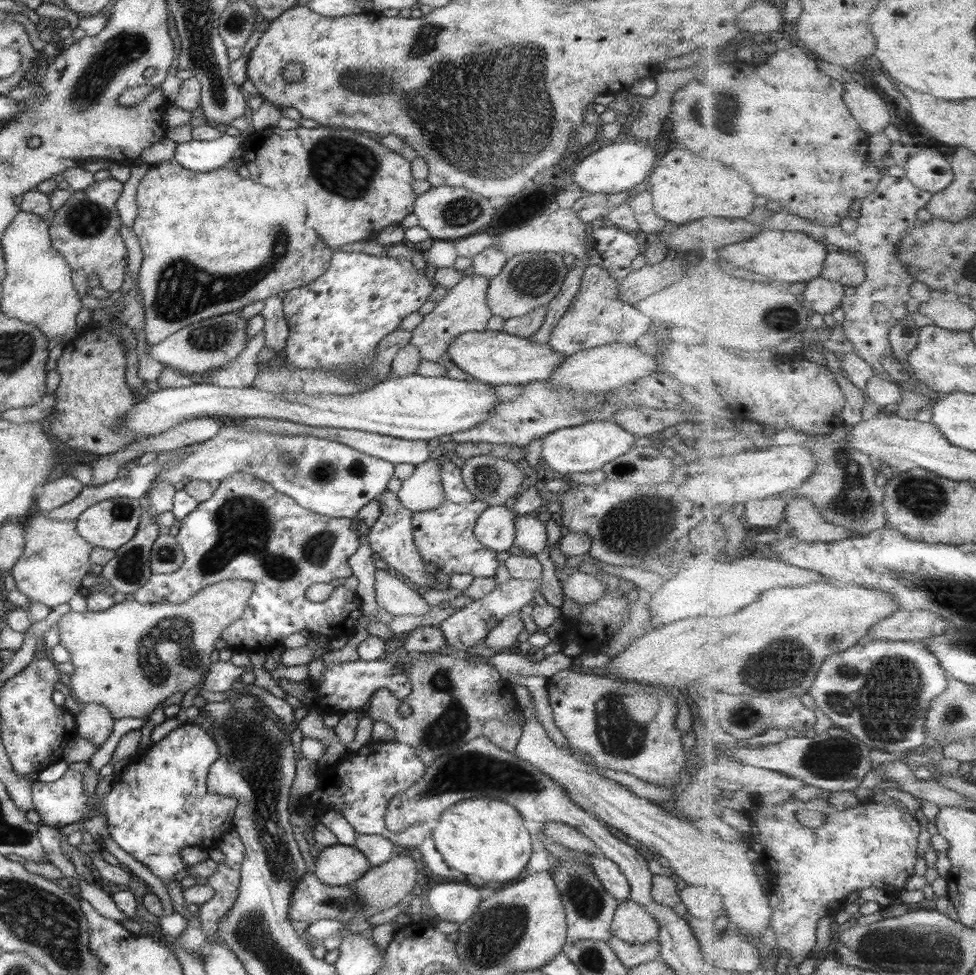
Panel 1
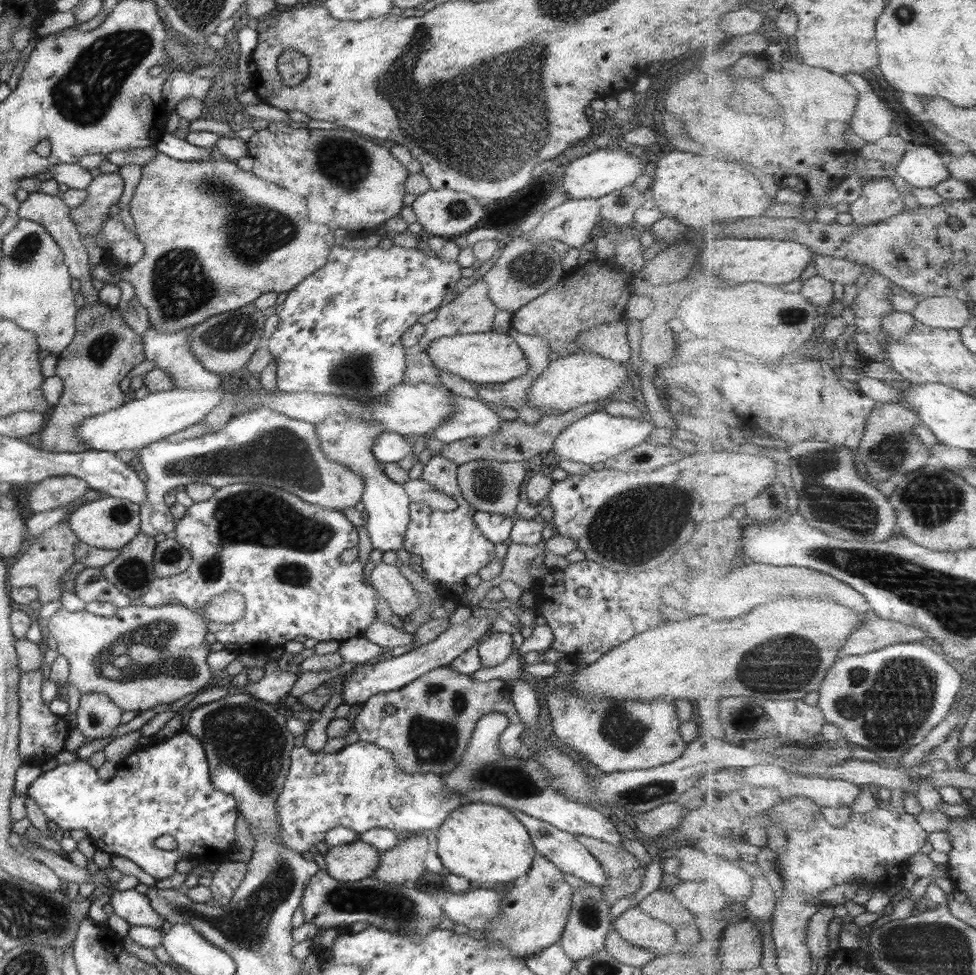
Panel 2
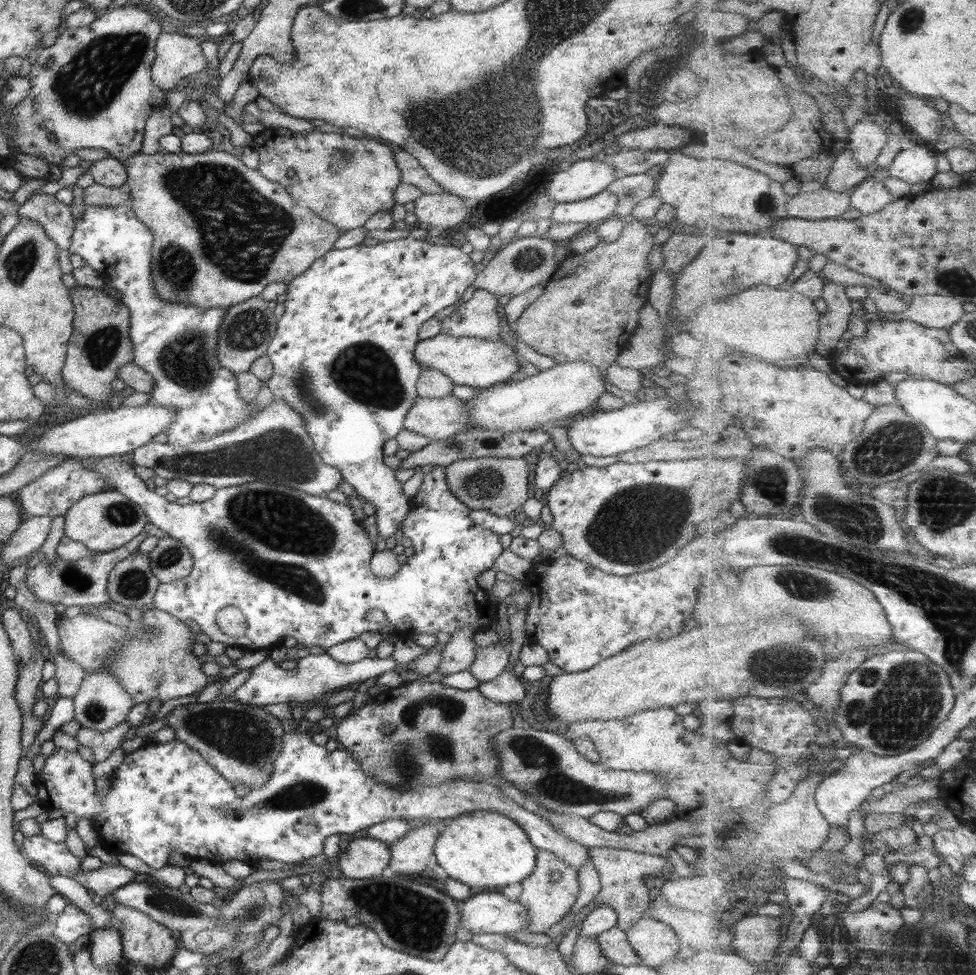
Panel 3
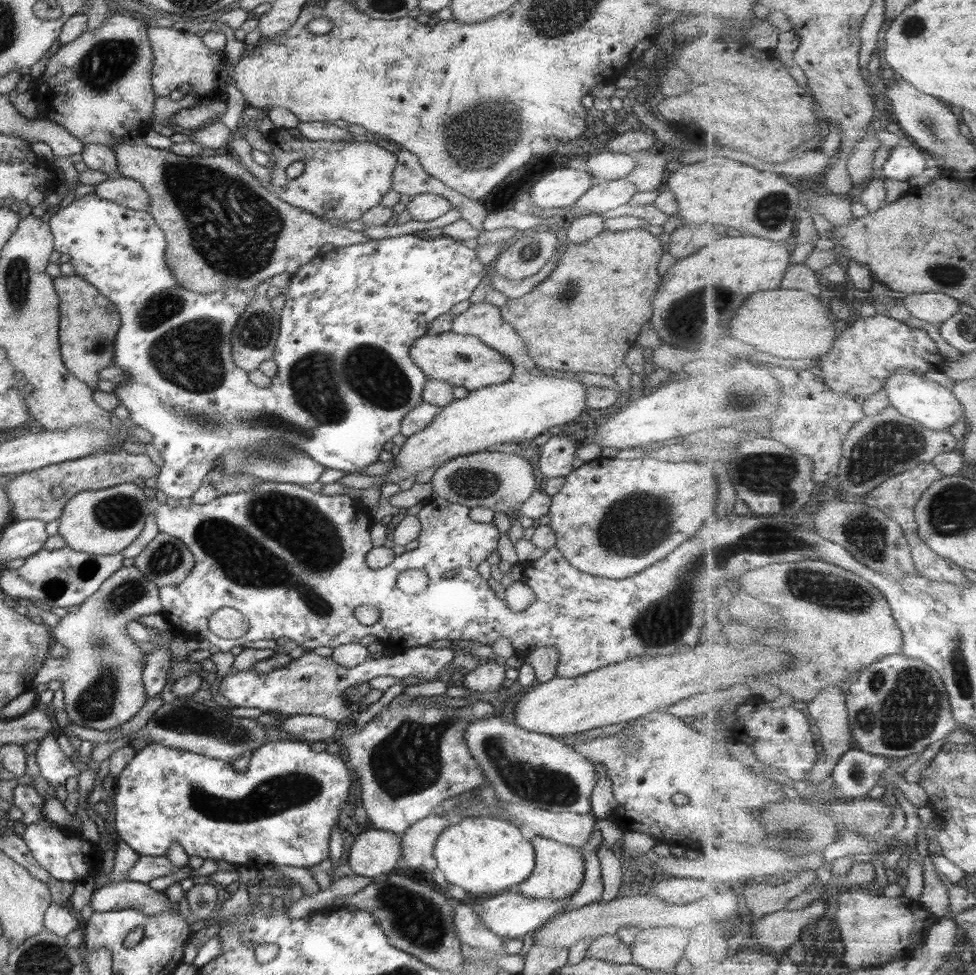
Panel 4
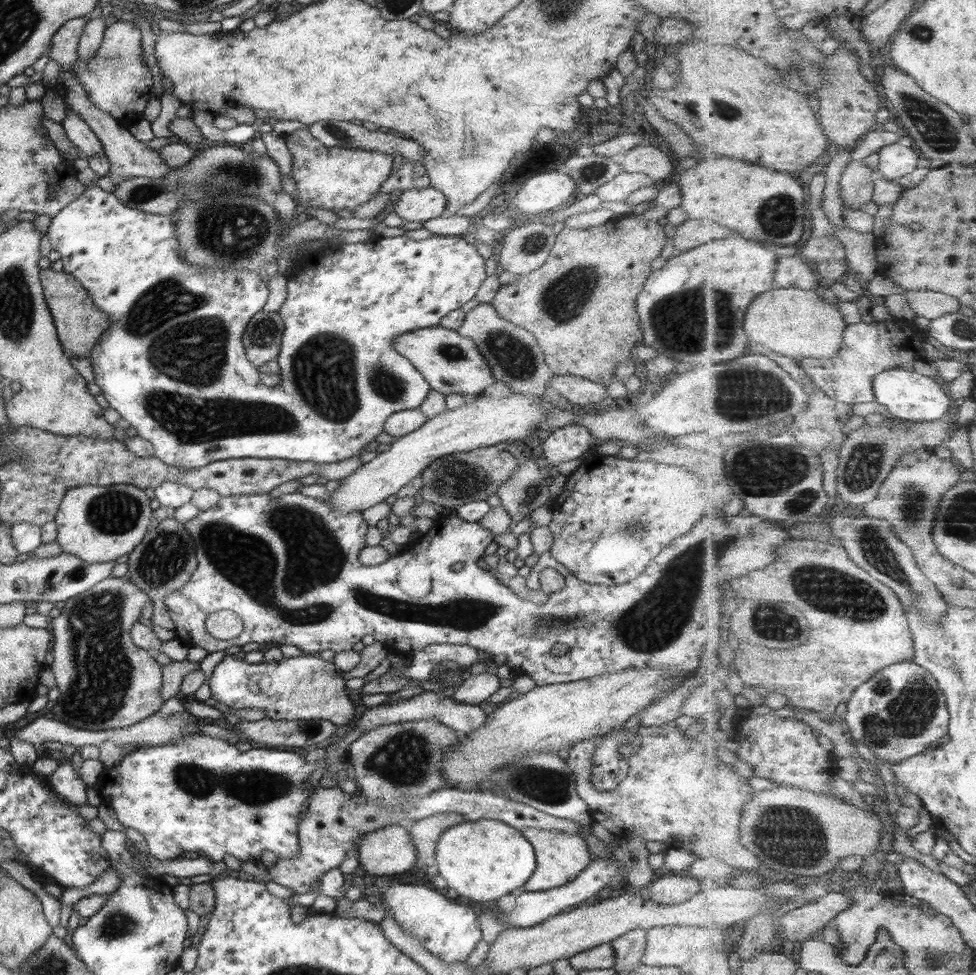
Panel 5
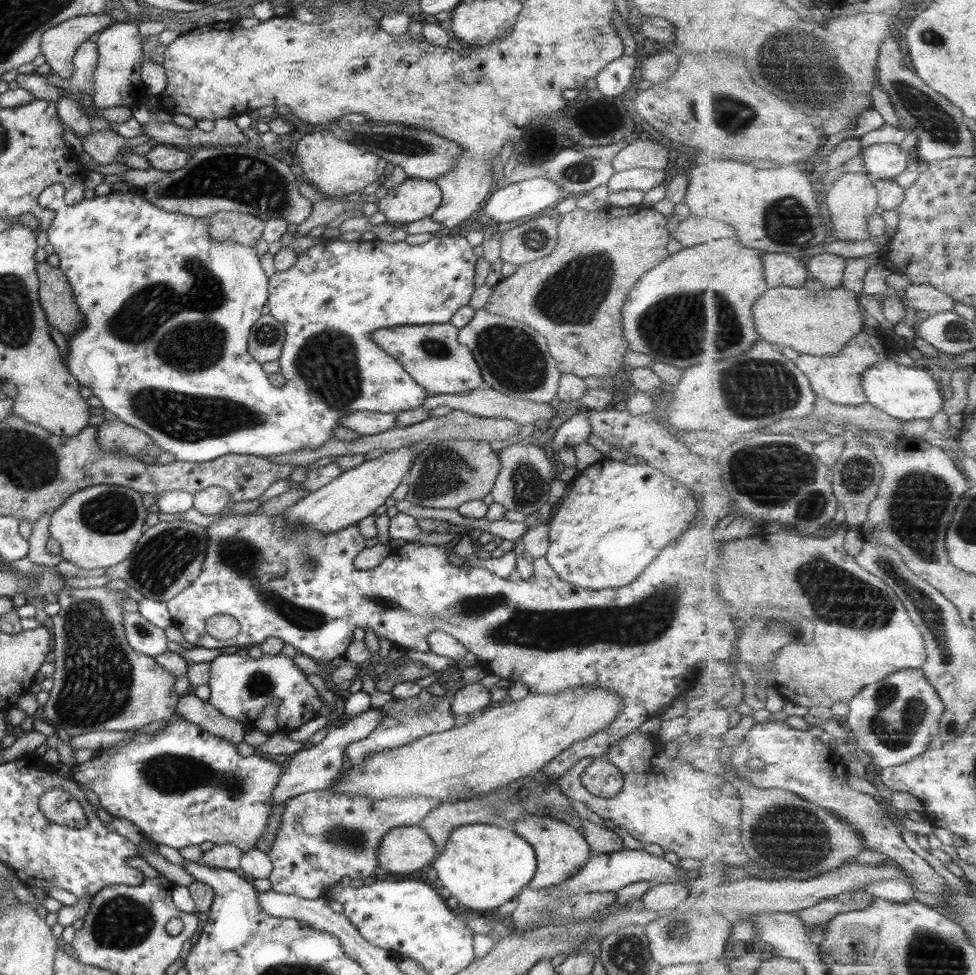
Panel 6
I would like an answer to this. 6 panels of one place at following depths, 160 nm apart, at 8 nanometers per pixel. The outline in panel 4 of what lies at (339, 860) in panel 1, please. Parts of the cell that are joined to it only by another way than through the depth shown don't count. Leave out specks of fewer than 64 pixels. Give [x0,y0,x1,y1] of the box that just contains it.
[347,828,402,876]

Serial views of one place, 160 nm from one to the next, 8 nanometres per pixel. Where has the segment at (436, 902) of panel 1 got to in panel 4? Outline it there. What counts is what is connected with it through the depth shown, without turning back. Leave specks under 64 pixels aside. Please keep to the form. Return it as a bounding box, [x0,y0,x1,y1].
[478,892,570,937]

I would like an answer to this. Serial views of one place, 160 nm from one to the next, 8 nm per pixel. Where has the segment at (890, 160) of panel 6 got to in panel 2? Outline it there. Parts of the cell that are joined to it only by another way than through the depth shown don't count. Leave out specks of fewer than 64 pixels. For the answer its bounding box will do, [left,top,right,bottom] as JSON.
[896,146,952,189]

